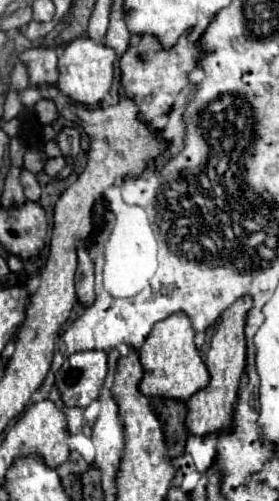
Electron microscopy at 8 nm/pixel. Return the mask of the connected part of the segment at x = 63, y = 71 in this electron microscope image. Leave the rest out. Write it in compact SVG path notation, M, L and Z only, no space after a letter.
M77 38L65 46L65 50L59 54L59 80L57 88L73 102L95 106L103 100L103 96L109 92L113 82L113 62L115 62L115 50L107 48L105 44L97 44L91 38Z

